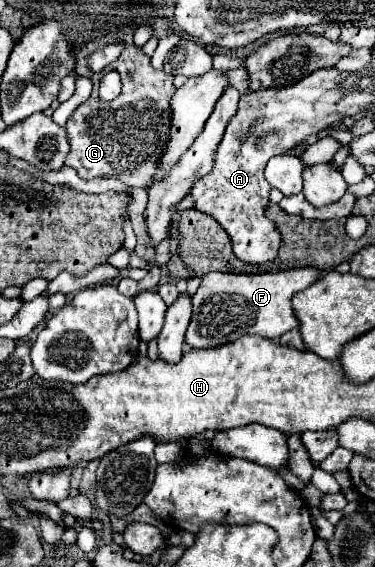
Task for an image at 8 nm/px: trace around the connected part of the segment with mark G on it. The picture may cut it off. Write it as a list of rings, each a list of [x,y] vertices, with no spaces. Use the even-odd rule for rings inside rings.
[[[126,25],[118,31],[110,31],[98,41],[84,45],[76,53],[76,73],[90,73],[86,67],[86,57],[94,49],[118,39],[126,43],[126,49],[114,63],[100,73],[92,73],[94,91],[90,99],[86,99],[86,103],[82,103],[66,121],[66,131],[72,145],[66,165],[76,169],[82,179],[110,177],[120,179],[130,187],[148,187],[158,171],[158,159],[162,157],[162,147],[166,147],[166,135],[170,133],[170,97],[174,95],[176,87],[172,85],[174,77],[166,75],[164,71],[156,71],[150,65],[150,57],[134,45],[134,29],[134,25]],[[110,69],[118,71],[122,79],[122,93],[114,99],[114,105],[104,103],[98,97],[98,83]]]

